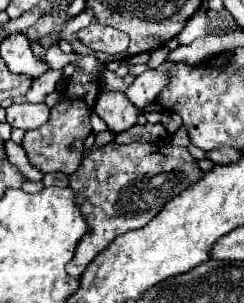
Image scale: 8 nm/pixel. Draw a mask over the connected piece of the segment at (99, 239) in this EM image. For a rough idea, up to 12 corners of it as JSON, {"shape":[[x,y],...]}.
{"shape":[[108,143],[70,175],[80,279],[200,177],[184,147]]}

